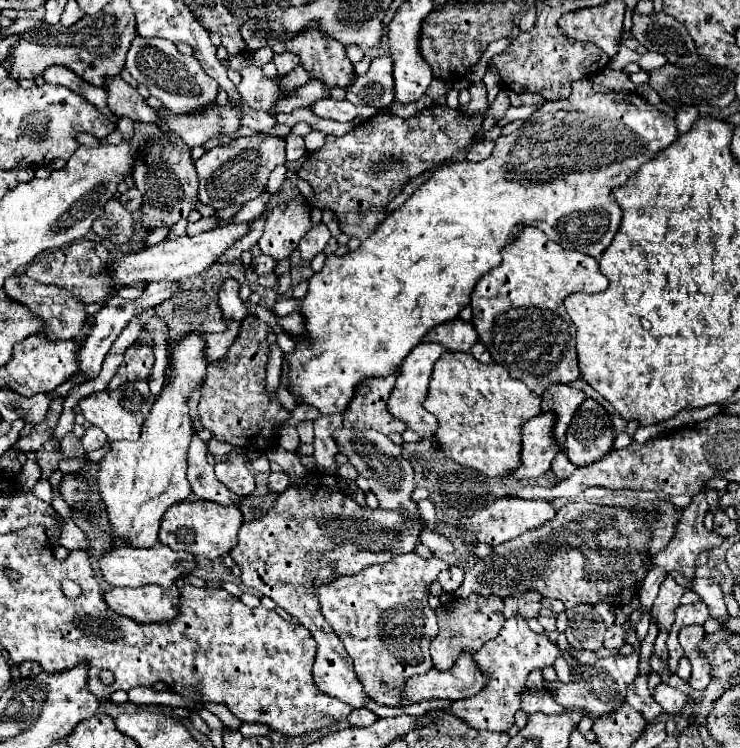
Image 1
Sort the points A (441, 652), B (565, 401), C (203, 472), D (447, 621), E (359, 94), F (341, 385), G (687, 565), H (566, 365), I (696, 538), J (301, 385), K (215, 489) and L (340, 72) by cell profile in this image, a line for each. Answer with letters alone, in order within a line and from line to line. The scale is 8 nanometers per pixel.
A D
B
C K
E
F J
G I
H
L

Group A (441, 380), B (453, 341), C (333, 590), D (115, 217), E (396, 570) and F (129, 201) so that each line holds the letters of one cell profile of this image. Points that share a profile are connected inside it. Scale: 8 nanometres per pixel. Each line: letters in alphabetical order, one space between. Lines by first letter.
A
B
C E
D
F

